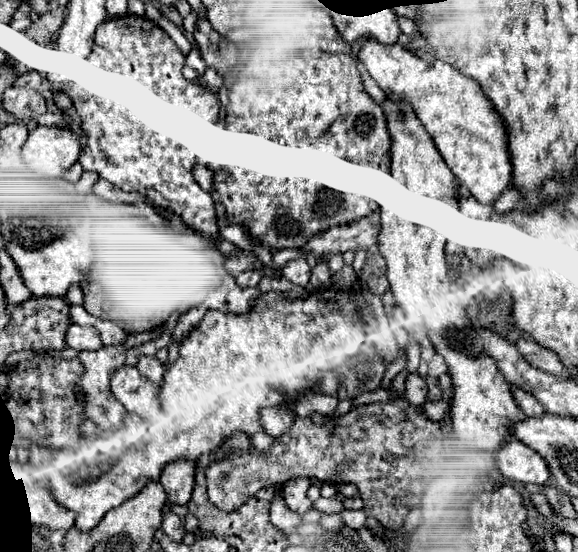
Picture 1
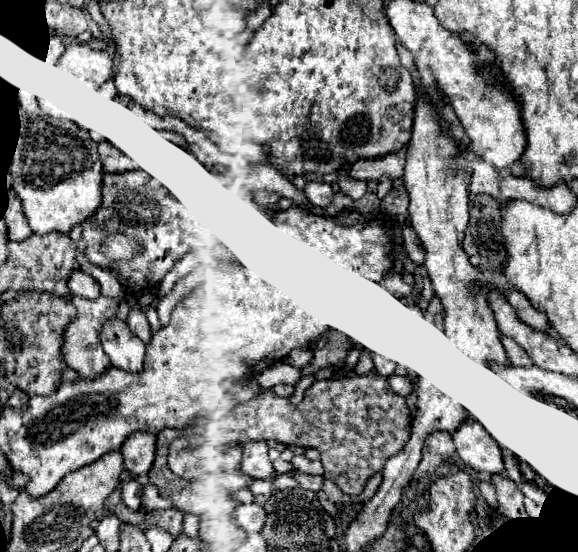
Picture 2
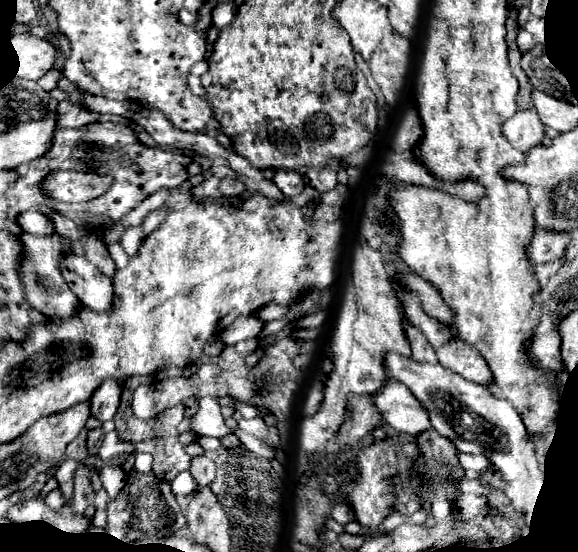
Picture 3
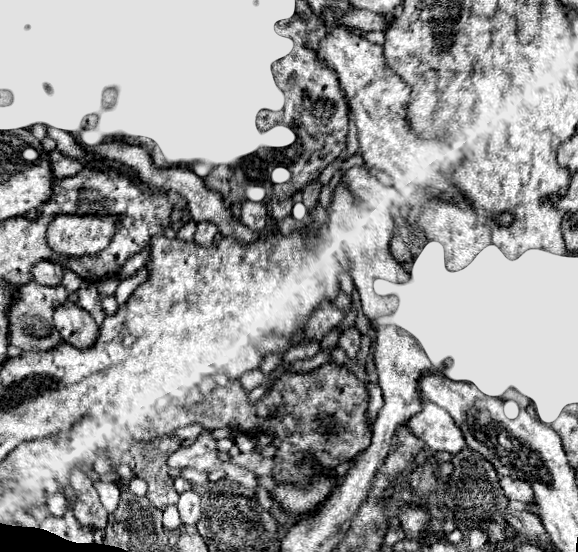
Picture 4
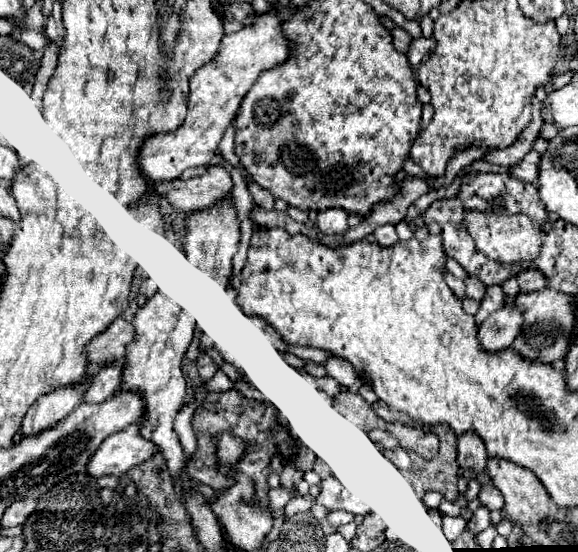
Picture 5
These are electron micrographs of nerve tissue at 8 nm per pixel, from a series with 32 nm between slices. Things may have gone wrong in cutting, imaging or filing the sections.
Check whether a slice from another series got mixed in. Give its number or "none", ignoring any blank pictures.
none

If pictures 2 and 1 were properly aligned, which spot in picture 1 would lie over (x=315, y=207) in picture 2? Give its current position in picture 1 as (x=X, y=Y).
(x=292, y=286)

